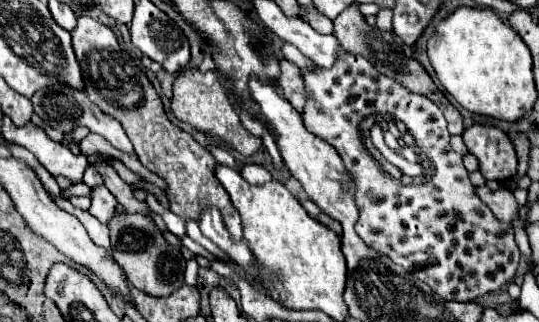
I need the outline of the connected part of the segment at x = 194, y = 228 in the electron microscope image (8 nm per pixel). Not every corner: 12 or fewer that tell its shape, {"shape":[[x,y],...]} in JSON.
{"shape":[[185,219],[187,236],[220,261],[230,261],[212,241],[204,237],[197,222]]}

